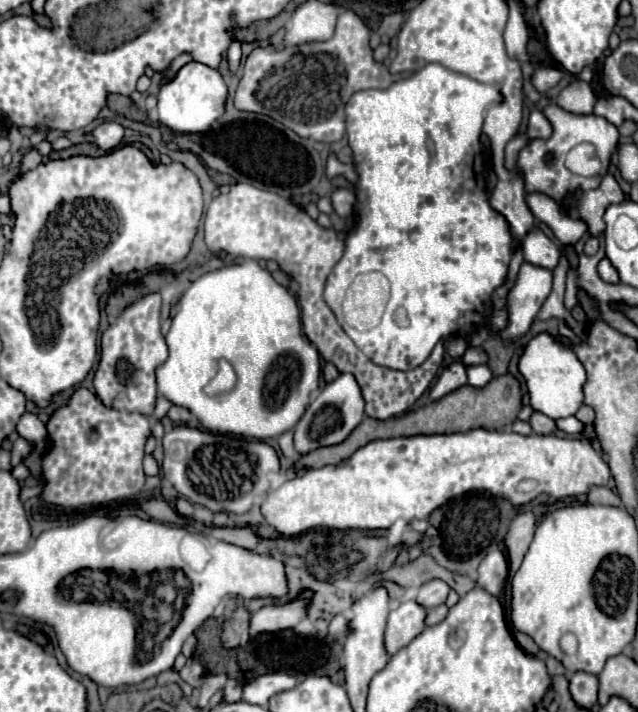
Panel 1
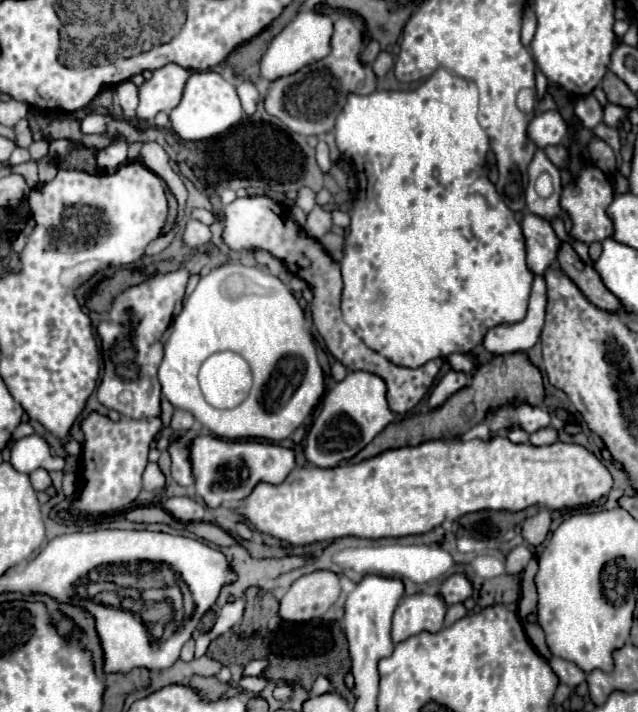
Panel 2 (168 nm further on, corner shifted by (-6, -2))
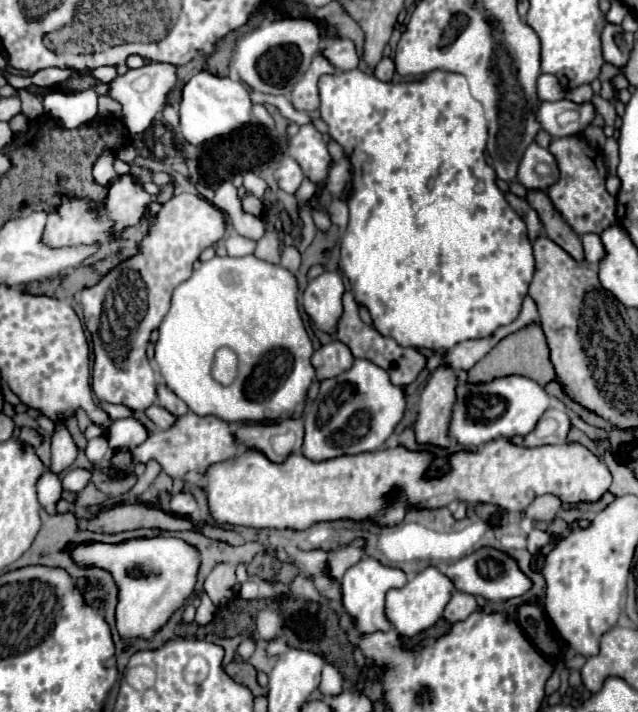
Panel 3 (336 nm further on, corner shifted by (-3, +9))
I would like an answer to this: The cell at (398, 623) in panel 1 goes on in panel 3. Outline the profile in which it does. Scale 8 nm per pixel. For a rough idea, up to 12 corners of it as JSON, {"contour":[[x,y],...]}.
{"contour":[[435,566],[387,592],[387,618],[415,636],[441,618],[453,582]]}

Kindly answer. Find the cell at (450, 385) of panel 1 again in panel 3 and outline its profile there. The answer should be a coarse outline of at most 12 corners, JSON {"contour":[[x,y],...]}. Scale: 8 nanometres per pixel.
{"contour":[[437,368],[419,402],[417,444],[449,448],[457,378]]}

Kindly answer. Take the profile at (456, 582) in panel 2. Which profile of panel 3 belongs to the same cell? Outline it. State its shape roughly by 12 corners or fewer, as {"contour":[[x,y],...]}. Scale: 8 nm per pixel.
{"contour":[[489,546],[449,564],[457,590],[505,602],[533,580]]}

